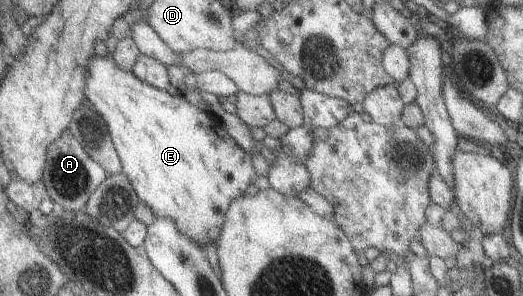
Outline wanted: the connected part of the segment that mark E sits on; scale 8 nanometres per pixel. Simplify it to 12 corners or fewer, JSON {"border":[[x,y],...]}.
{"border":[[91,58],[123,173],[202,247],[253,191],[220,118]]}

